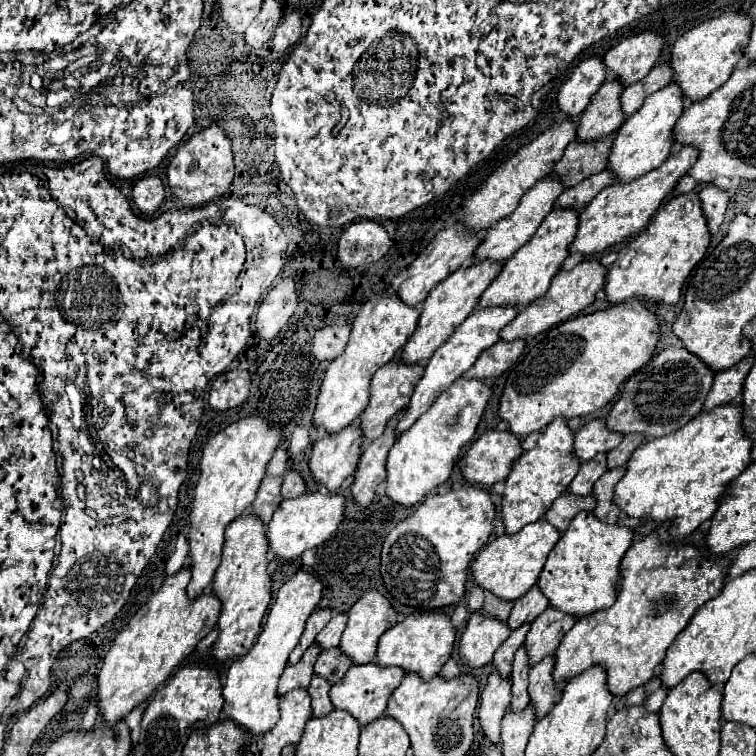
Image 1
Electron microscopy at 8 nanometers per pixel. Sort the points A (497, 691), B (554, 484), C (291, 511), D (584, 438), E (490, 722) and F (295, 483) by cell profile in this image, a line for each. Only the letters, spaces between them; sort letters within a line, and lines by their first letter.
A E
B
C
D
F

